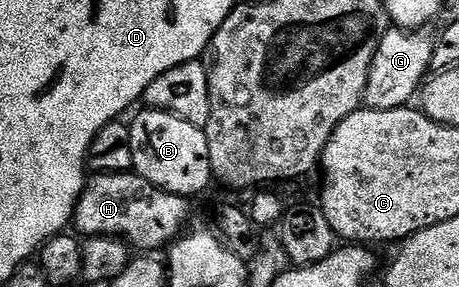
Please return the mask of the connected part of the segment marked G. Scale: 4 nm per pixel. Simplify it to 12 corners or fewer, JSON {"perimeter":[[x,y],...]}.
{"perimeter":[[392,26],[363,103],[408,106],[431,71],[436,36]]}

